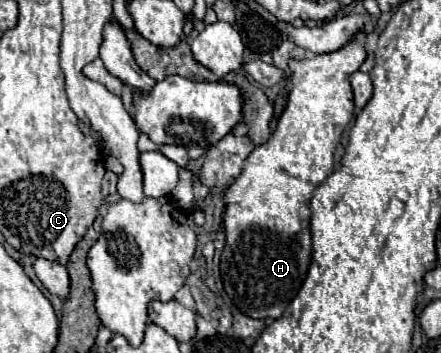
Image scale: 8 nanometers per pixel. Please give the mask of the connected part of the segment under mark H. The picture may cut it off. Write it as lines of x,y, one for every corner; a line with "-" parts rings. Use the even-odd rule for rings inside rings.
359,31
351,37
341,49
315,55
305,59
289,59
289,99
283,115
277,121
277,129
263,145
255,147
253,153
245,159
241,175
225,191
225,235
227,243
221,255
221,277
227,295
233,303
253,319
279,319
291,299
297,295
303,279
307,277
311,263
311,197
313,191
333,173
333,153
339,145
343,129
355,115
353,91
349,75
359,71
367,59
367,33

